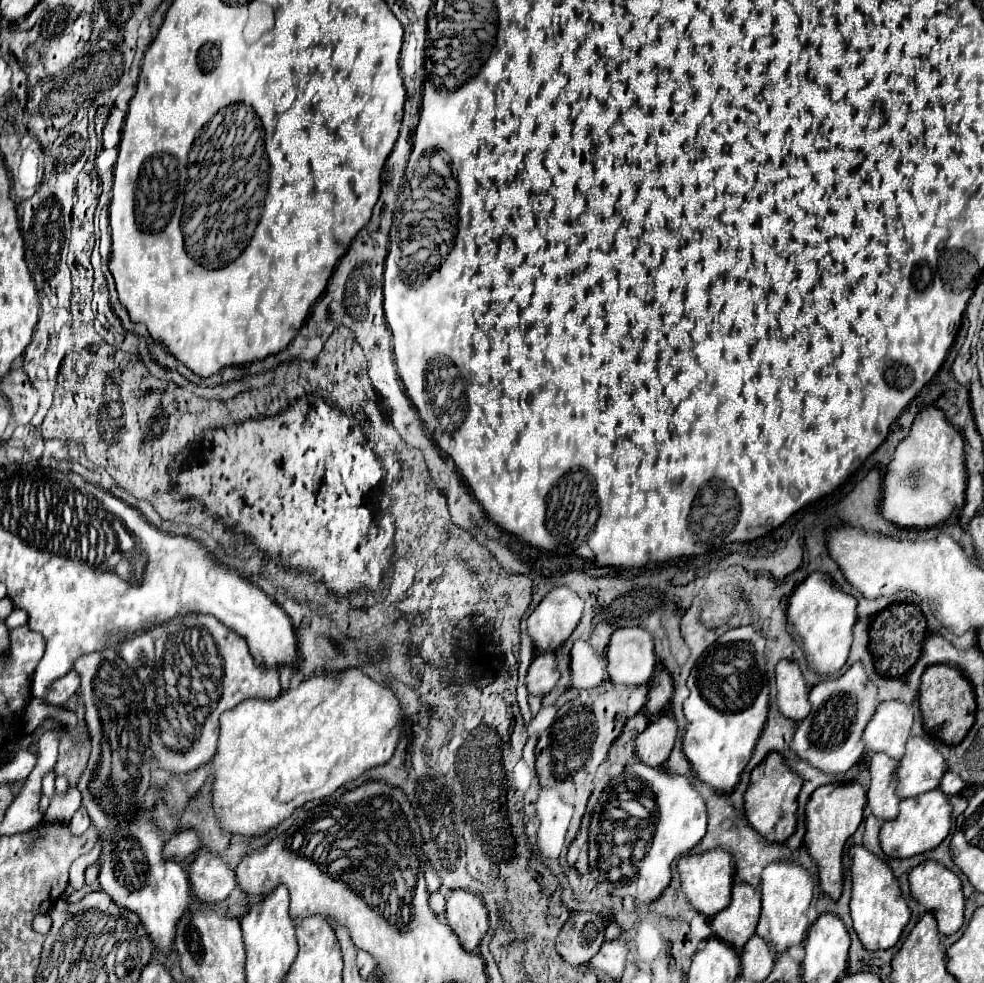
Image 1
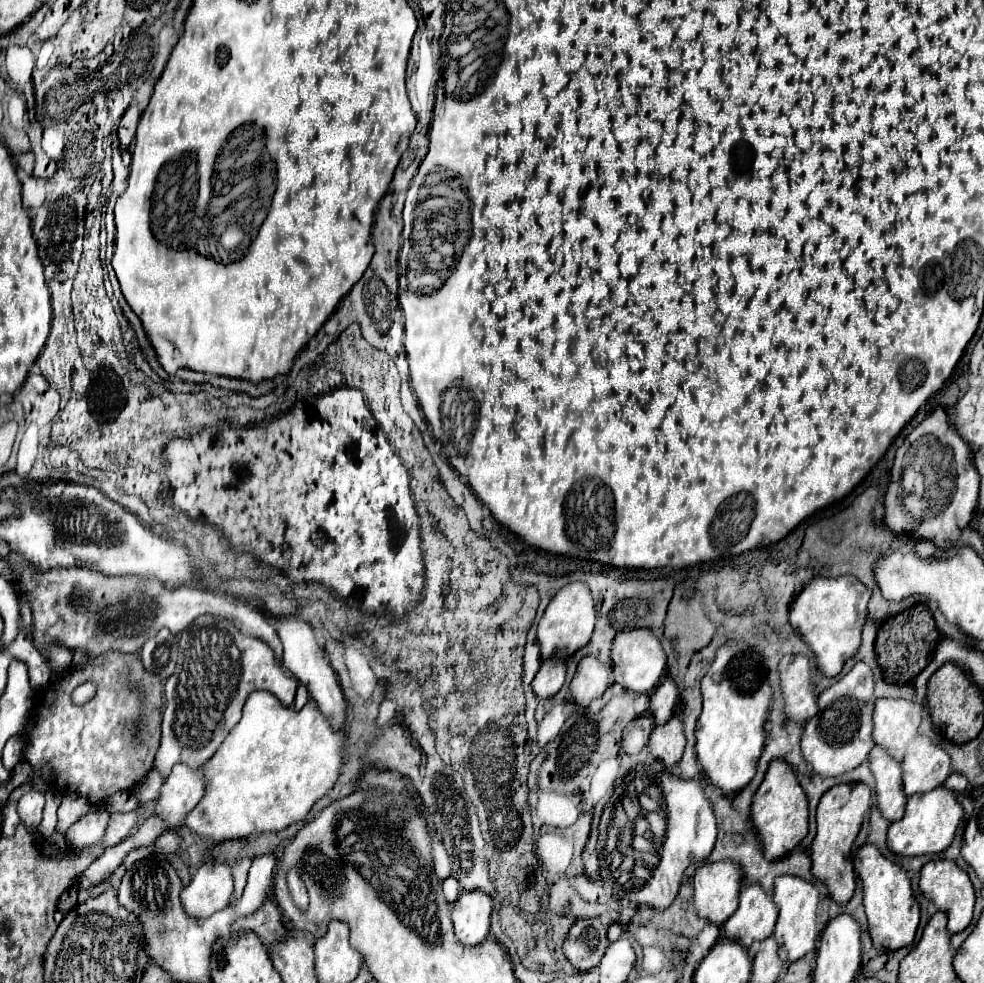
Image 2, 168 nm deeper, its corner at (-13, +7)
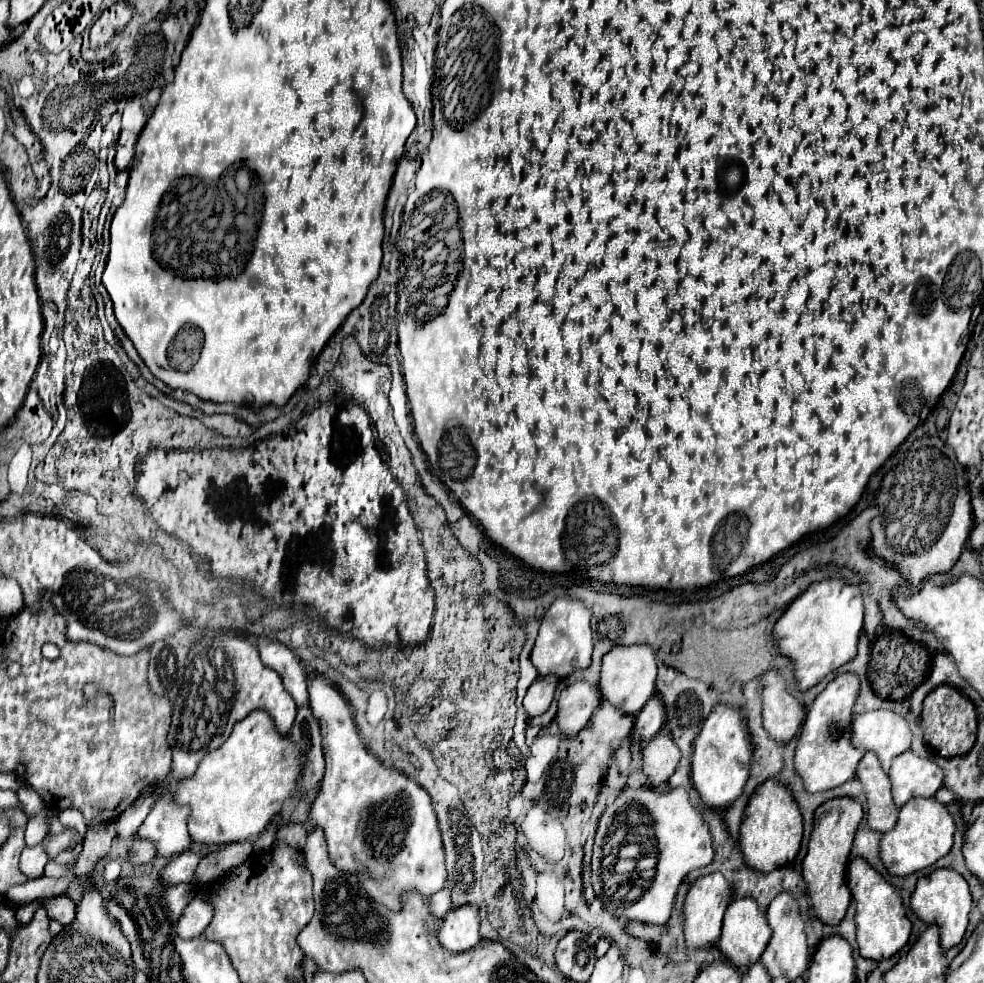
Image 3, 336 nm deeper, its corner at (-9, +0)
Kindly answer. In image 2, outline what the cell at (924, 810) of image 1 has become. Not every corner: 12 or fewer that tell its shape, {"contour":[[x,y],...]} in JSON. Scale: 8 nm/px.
{"contour":[[948,787],[908,797],[888,829],[906,857],[944,851],[964,815]]}

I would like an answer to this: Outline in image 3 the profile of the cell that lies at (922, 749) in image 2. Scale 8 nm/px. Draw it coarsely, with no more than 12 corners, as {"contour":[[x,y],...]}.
{"contour":[[912,750],[890,768],[898,808],[910,798],[930,798],[942,786],[942,770]]}

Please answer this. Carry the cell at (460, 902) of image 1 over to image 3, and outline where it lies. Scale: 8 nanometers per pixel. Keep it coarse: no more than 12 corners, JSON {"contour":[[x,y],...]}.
{"contour":[[476,906],[446,914],[438,942],[464,952],[480,942]]}

